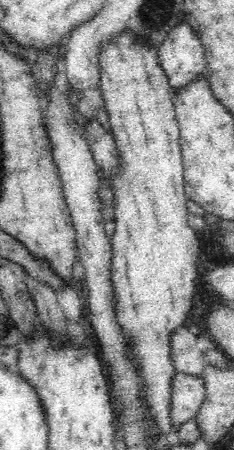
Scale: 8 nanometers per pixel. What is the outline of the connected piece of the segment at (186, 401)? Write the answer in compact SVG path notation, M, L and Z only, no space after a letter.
M177 372L174 378L172 419L175 426L194 419L206 397L206 381L203 376Z

